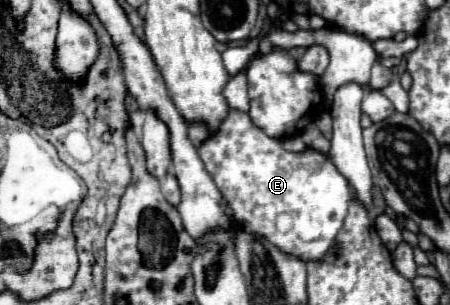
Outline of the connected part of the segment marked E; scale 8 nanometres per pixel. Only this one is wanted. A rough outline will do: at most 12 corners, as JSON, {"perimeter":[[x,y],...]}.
{"perimeter":[[230,109],[198,155],[248,233],[322,259],[352,197]]}

